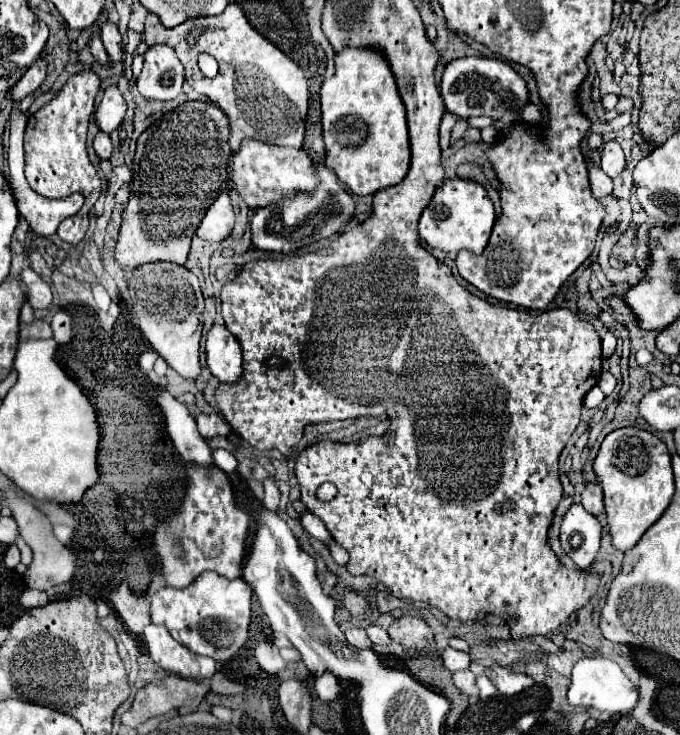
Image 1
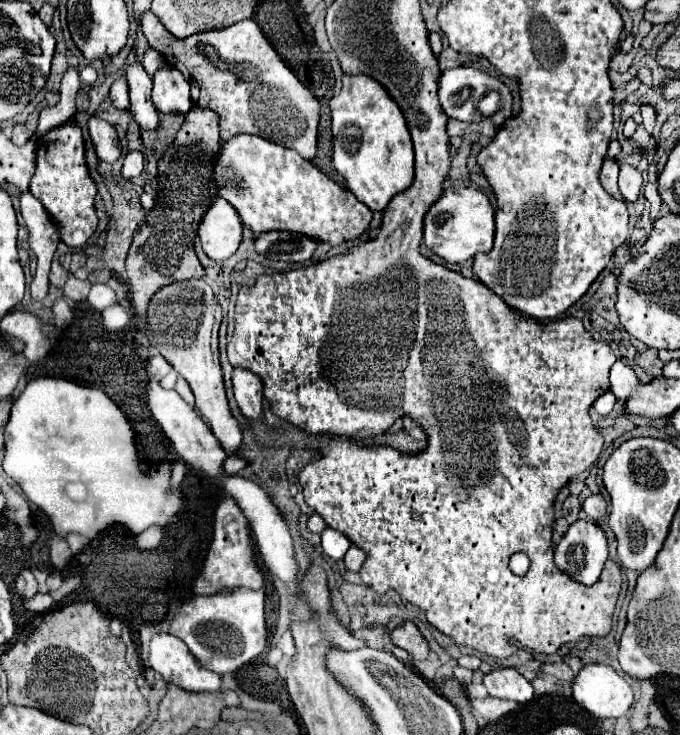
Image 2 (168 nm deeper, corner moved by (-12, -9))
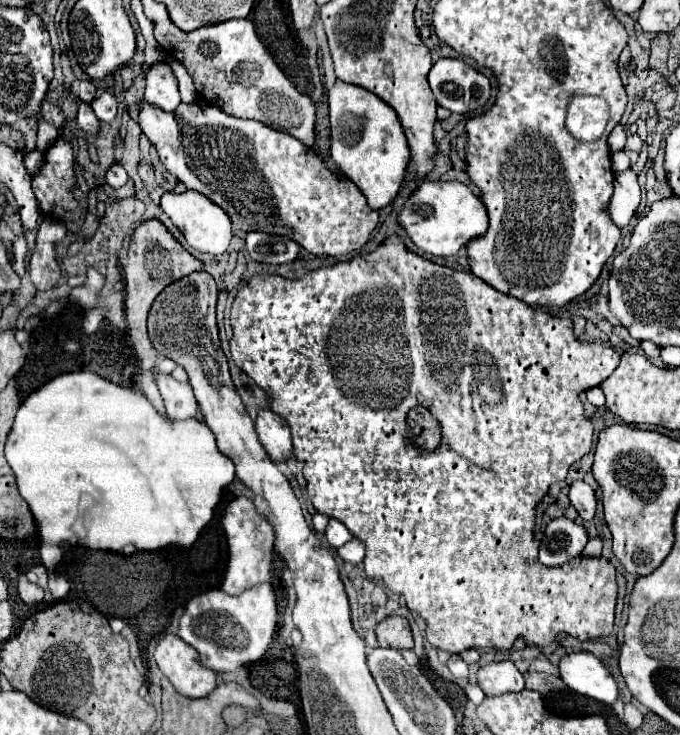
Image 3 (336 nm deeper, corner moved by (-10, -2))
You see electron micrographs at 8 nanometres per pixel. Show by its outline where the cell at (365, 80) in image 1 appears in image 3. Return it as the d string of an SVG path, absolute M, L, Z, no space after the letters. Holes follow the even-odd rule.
M336 81L334 87L328 91L328 103L330 103L330 127L332 127L330 151L334 163L362 191L372 209L386 207L398 195L406 175L406 165L410 161L410 147L394 109L390 109L390 105L386 105L380 97L374 97L374 93L366 93L366 89L358 85L346 85L344 81Z

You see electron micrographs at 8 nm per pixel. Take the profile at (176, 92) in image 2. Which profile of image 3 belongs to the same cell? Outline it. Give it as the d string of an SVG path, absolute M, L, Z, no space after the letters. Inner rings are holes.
M154 63L146 73L144 101L160 107L162 111L174 111L180 105L178 81L168 63Z

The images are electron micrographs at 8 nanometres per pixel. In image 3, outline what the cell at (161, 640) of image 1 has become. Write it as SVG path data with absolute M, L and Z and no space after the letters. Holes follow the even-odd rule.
M166 635L156 651L160 671L170 679L174 689L190 699L206 697L216 687L216 673L202 667L198 653L190 649L178 635Z

